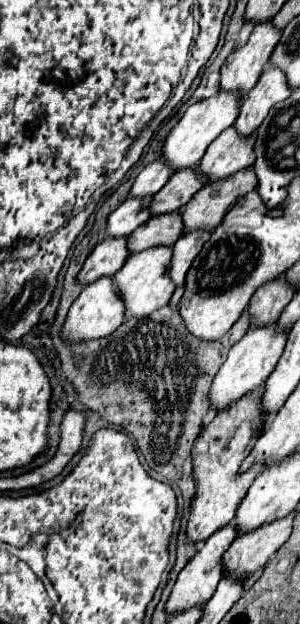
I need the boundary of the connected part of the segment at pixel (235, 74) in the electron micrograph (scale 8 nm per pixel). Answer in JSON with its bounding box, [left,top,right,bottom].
[220,19,282,95]

